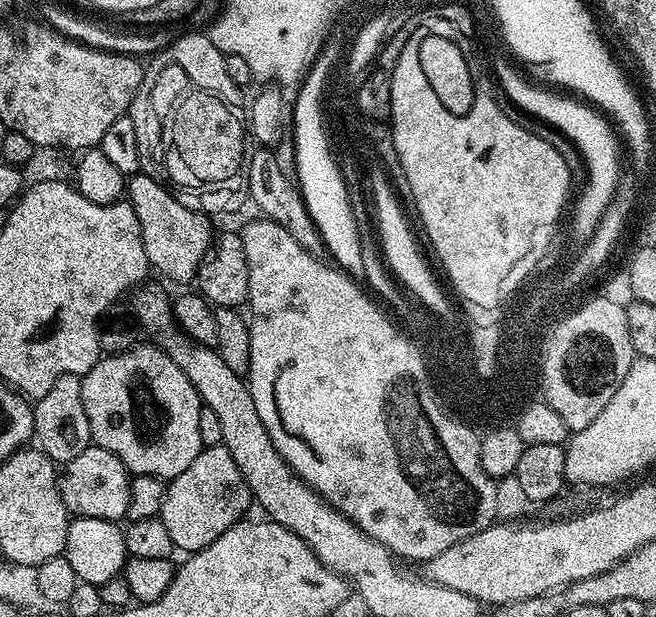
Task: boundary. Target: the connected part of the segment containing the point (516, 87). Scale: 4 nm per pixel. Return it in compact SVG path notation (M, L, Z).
M508 68L502 70L502 75L504 75L504 84L508 84L507 99L512 99L513 105L528 104L527 115L529 117L537 116L538 119L553 124L580 151L580 156L584 159L584 172L588 177L585 178L580 193L578 193L578 188L570 204L572 240L576 246L588 244L591 236L598 230L599 223L602 222L603 215L610 207L612 199L615 198L616 188L622 177L621 145L618 143L618 136L613 125L595 107L589 106L579 99L572 104L564 104L564 100L552 100L552 96L540 96L540 92L532 92L529 88L524 88L524 84L521 84L516 76L512 76L512 72L508 72Z

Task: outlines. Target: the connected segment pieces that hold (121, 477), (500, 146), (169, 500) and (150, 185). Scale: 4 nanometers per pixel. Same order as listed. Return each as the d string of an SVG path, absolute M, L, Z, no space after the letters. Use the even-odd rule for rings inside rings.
M91 447L82 450L78 458L63 465L58 476L62 502L73 517L102 518L123 521L130 506L130 473L126 465L110 450Z
M393 66L392 115L390 133L406 182L414 194L416 214L428 235L430 248L436 251L435 259L448 265L452 279L460 290L480 304L496 304L496 292L500 292L500 280L508 276L508 268L524 256L532 232L540 224L548 224L552 216L563 217L570 200L572 172L564 156L548 140L536 132L527 132L515 124L500 109L487 87L482 90L434 90L432 70L406 70ZM454 104L466 106L457 114Z
M204 448L168 484L166 498L162 502L160 520L170 530L170 538L177 549L184 554L200 552L214 538L218 538L231 524L239 524L248 504L253 503L252 491L242 478L238 466L234 466L234 458L230 458L230 450L225 448Z
M136 174L127 181L126 199L138 214L138 226L142 230L142 242L146 246L146 258L168 280L191 283L199 272L200 264L211 249L214 231L205 213L194 212L182 206L154 178Z

